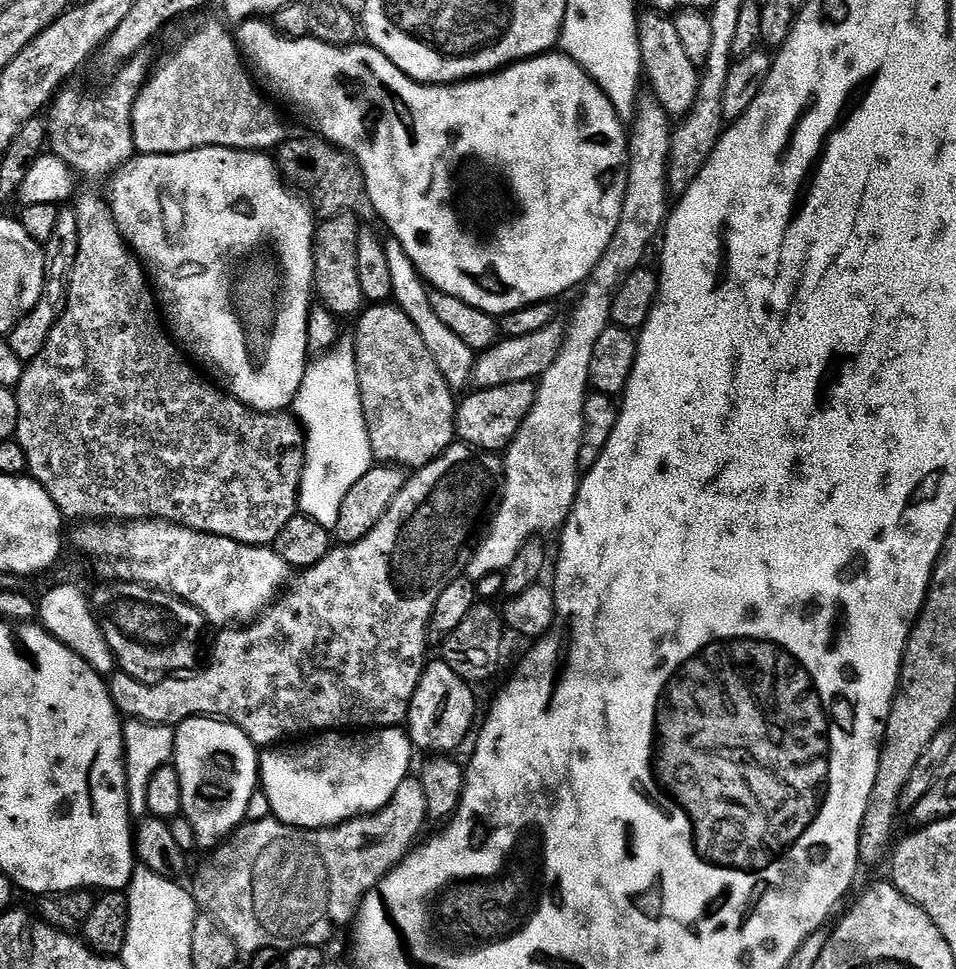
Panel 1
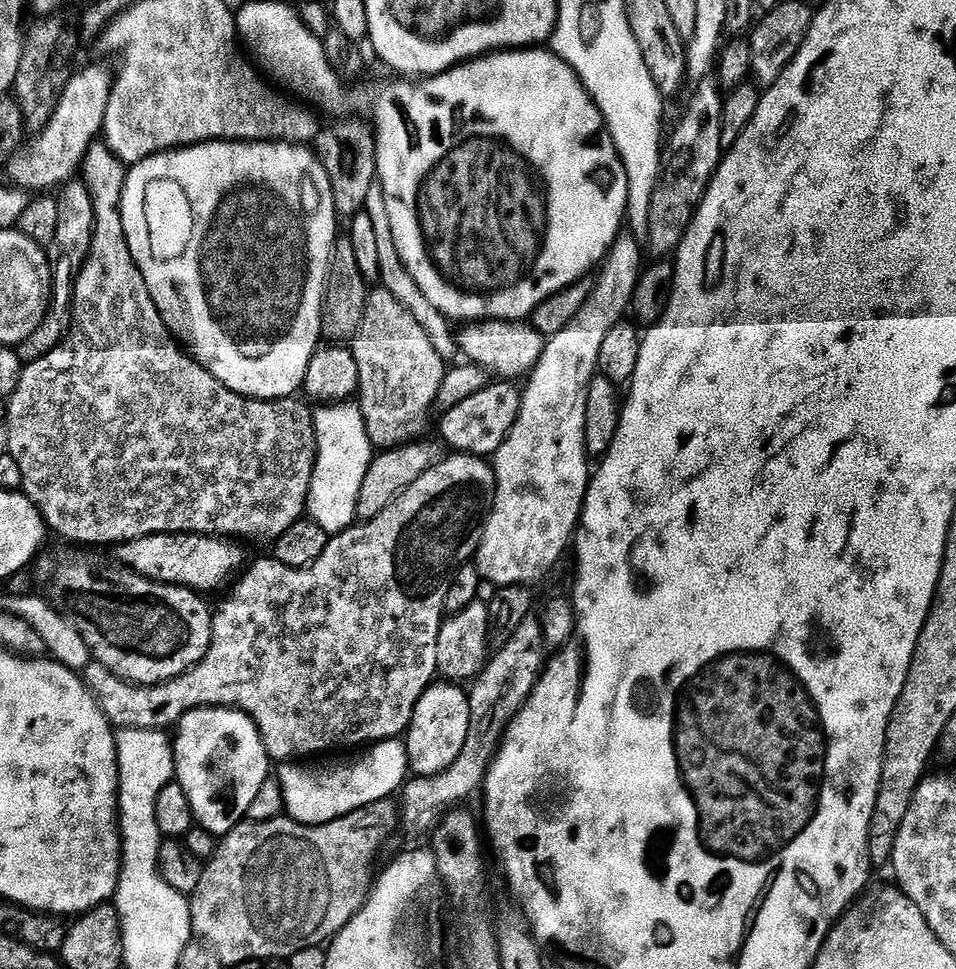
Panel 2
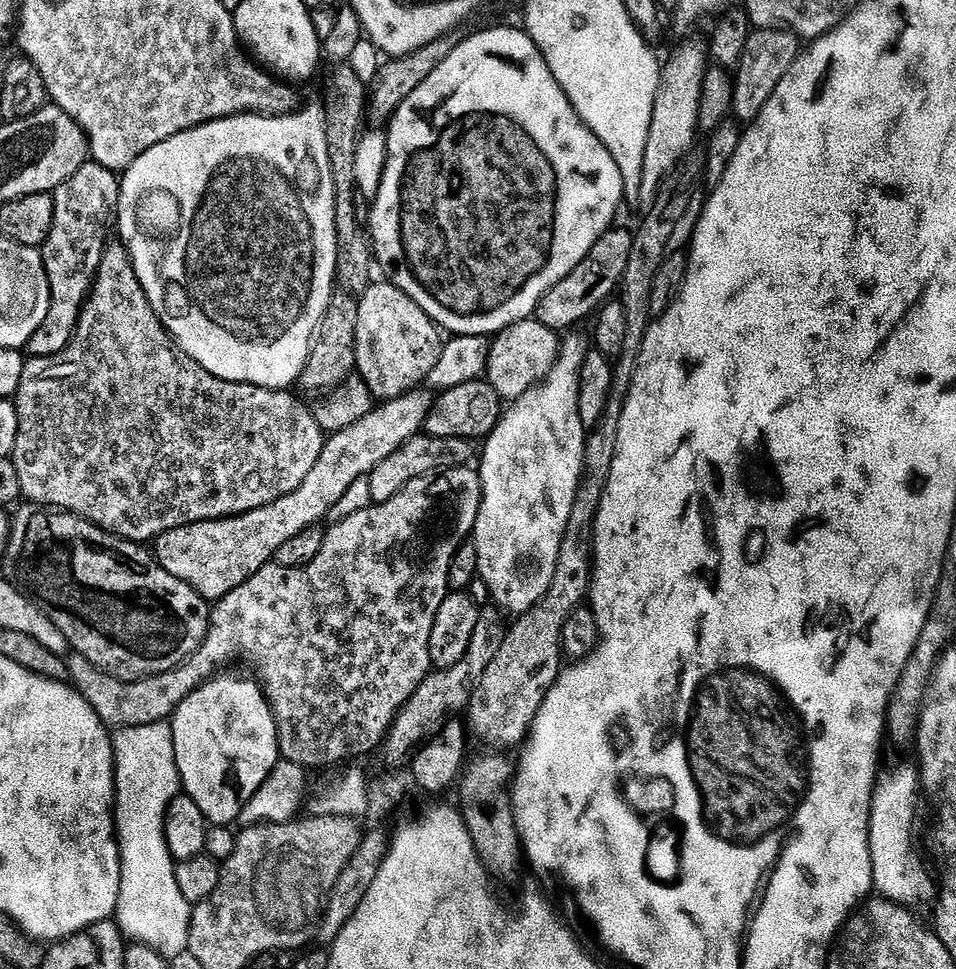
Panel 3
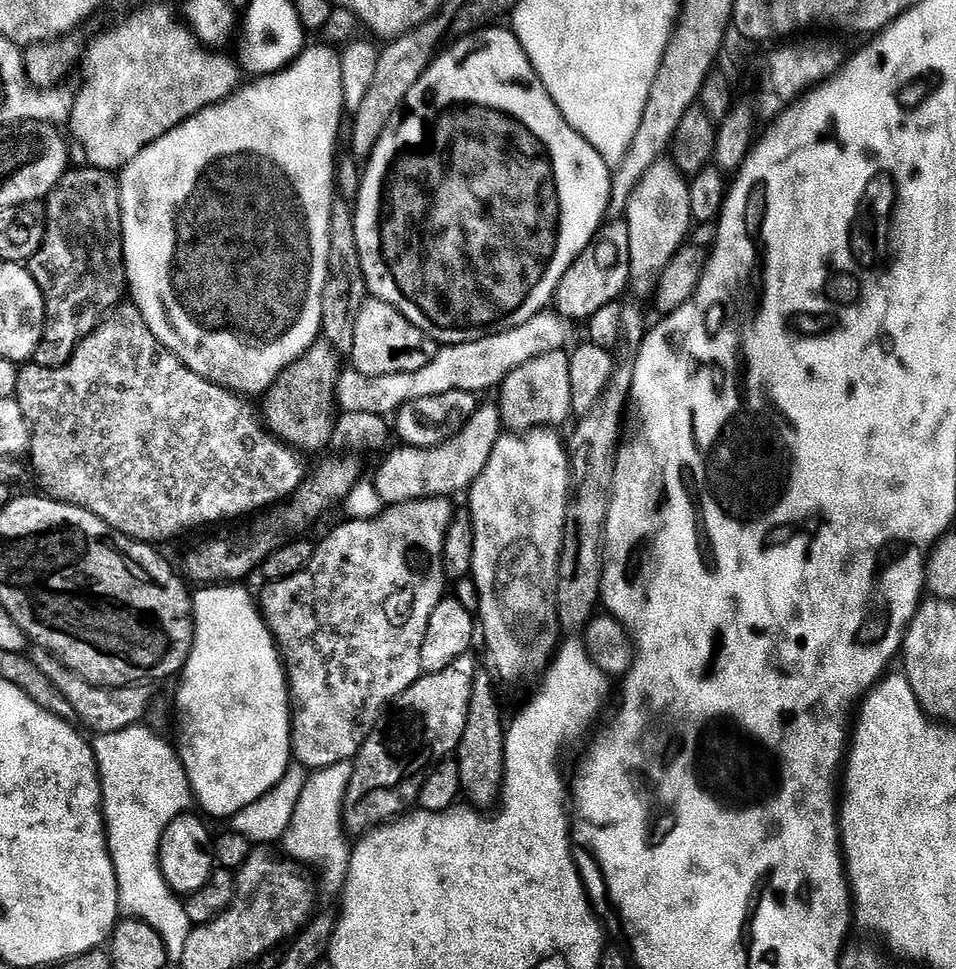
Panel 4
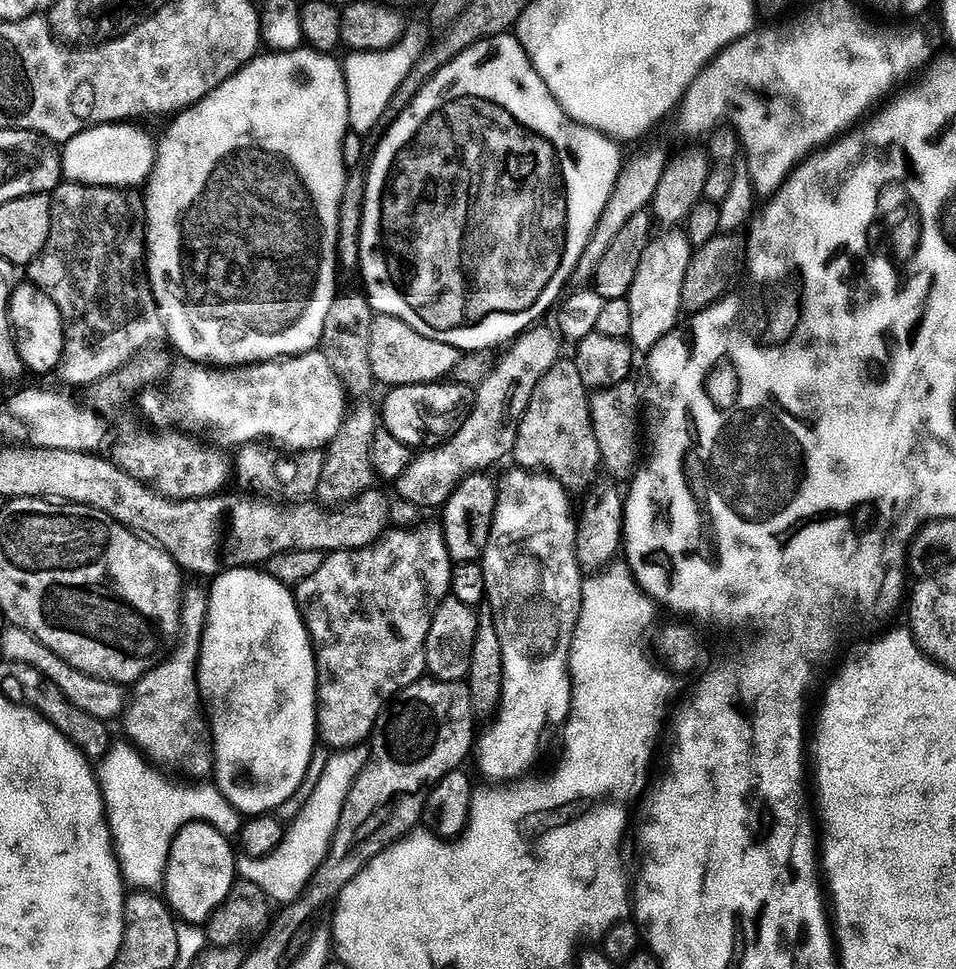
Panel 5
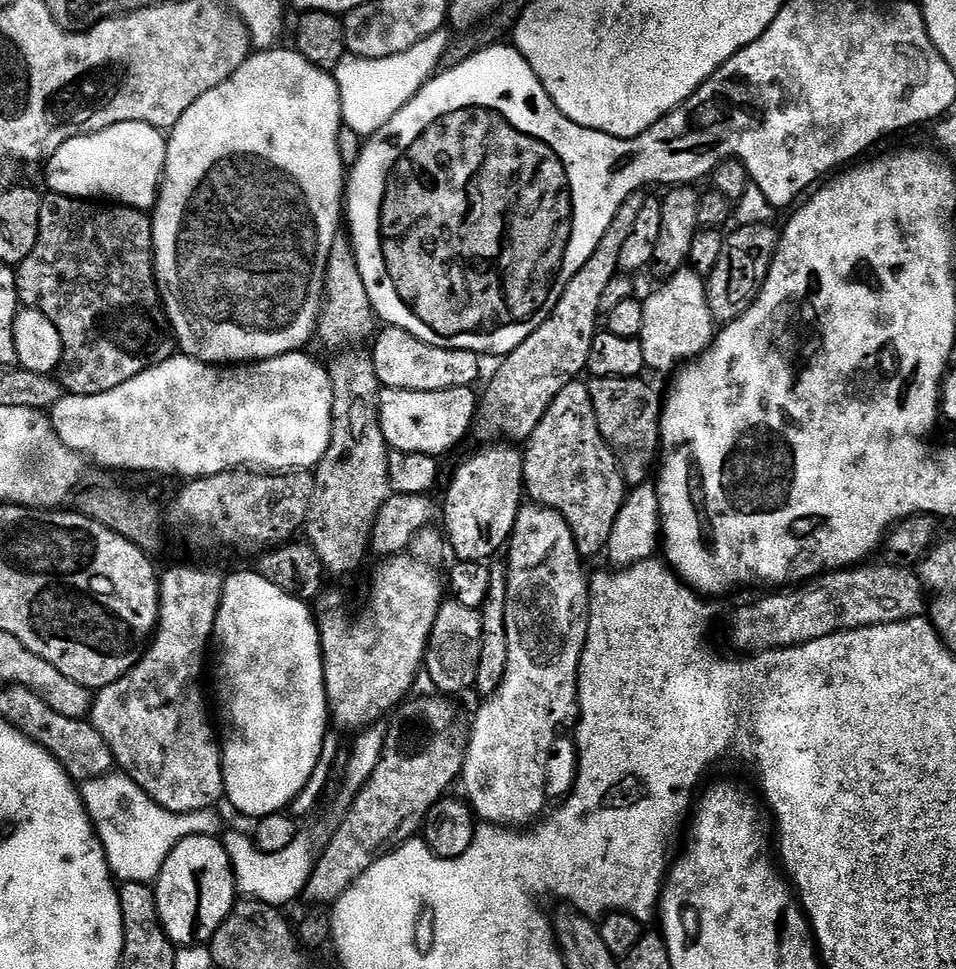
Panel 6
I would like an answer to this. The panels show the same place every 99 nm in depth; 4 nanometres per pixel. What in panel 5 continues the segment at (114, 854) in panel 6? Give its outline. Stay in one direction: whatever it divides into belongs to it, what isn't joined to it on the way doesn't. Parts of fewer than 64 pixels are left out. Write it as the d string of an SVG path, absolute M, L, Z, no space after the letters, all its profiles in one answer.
M113 743L107 754L104 755L103 760L99 761L98 764L98 779L100 781L100 790L104 793L108 827L112 829L112 842L125 881L136 890L156 890L165 881L171 844L183 827L190 823L206 823L222 833L236 834L244 827L246 820L240 811L223 796L215 783L179 784L178 781L163 776L163 774L168 774L165 774L157 765L151 763L148 757L132 747L131 743L123 743Z

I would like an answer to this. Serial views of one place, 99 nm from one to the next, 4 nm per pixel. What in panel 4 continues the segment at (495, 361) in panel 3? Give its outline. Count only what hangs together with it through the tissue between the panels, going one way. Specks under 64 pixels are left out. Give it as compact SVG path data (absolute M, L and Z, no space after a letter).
M567 351L542 354L516 368L498 389L500 418L503 427L512 434L523 434L534 428L560 426L573 415L570 356Z

